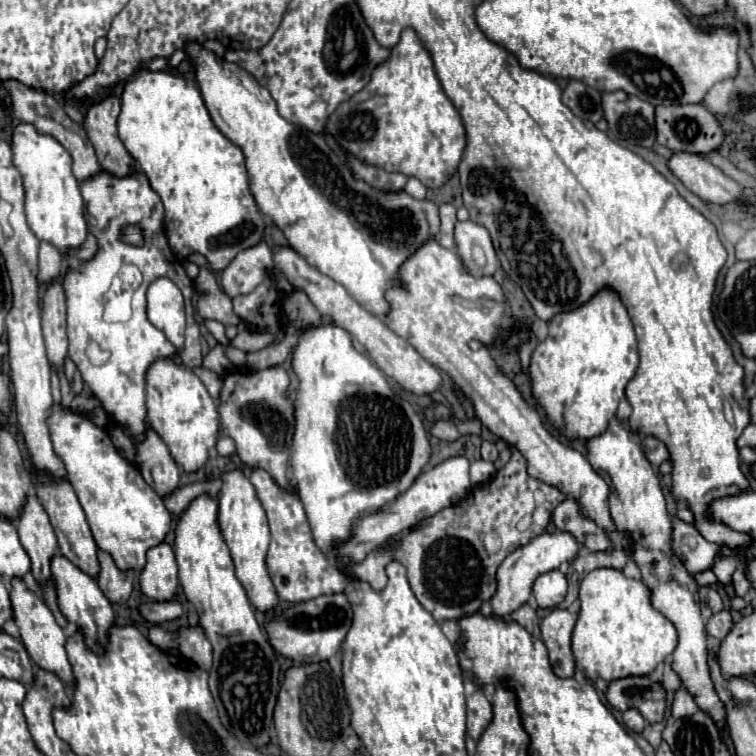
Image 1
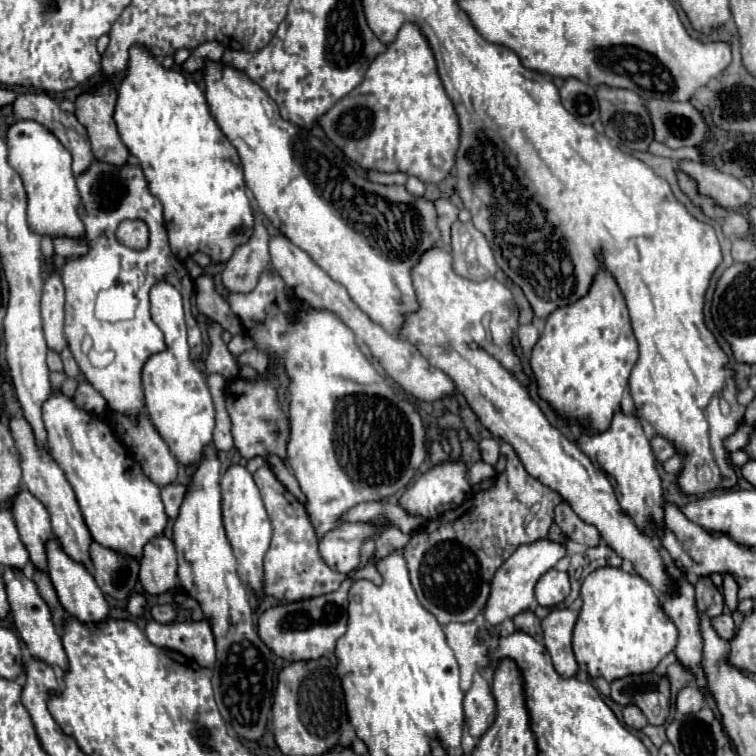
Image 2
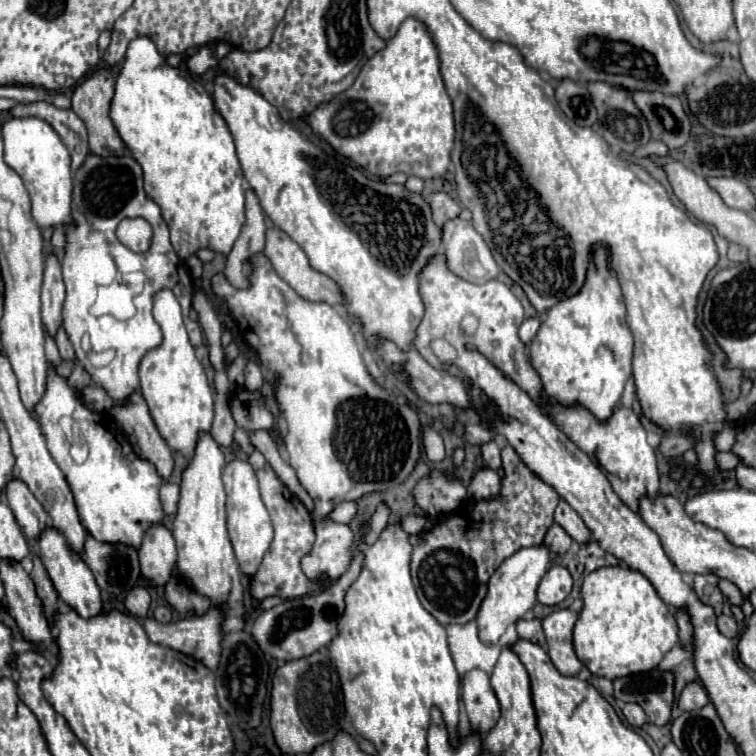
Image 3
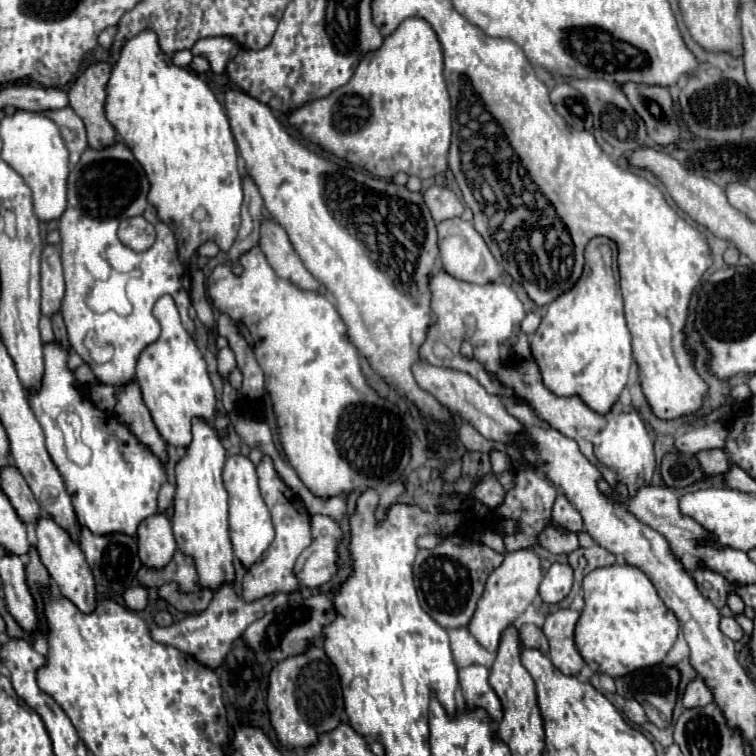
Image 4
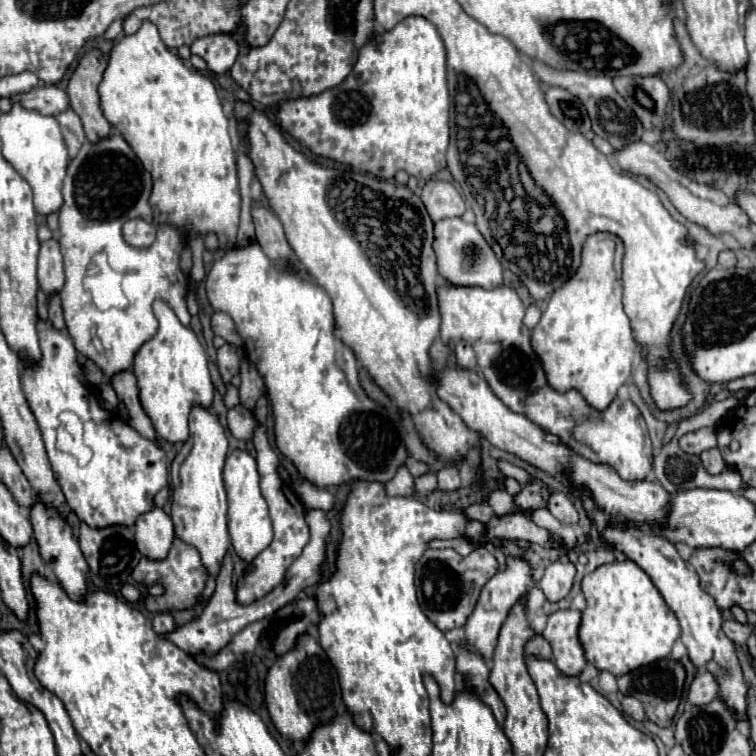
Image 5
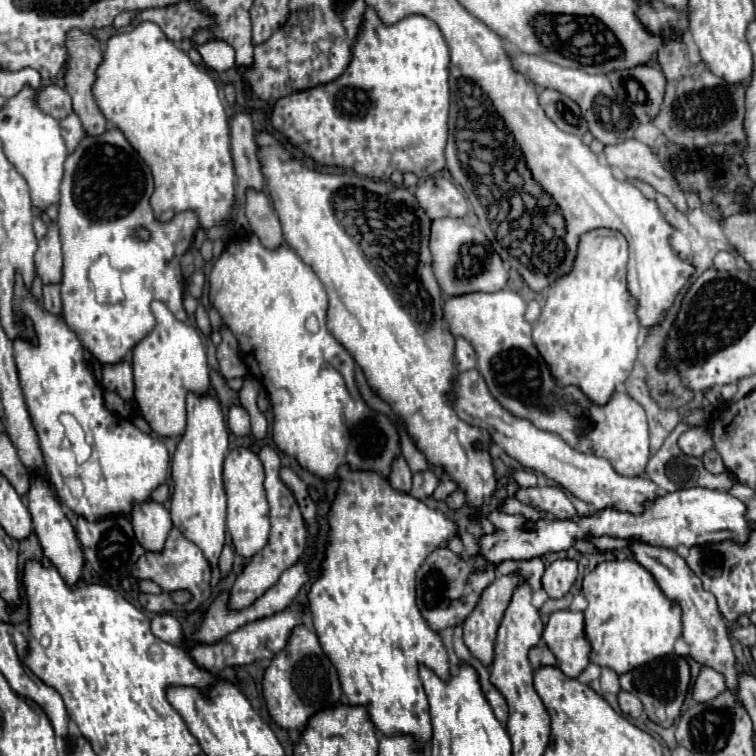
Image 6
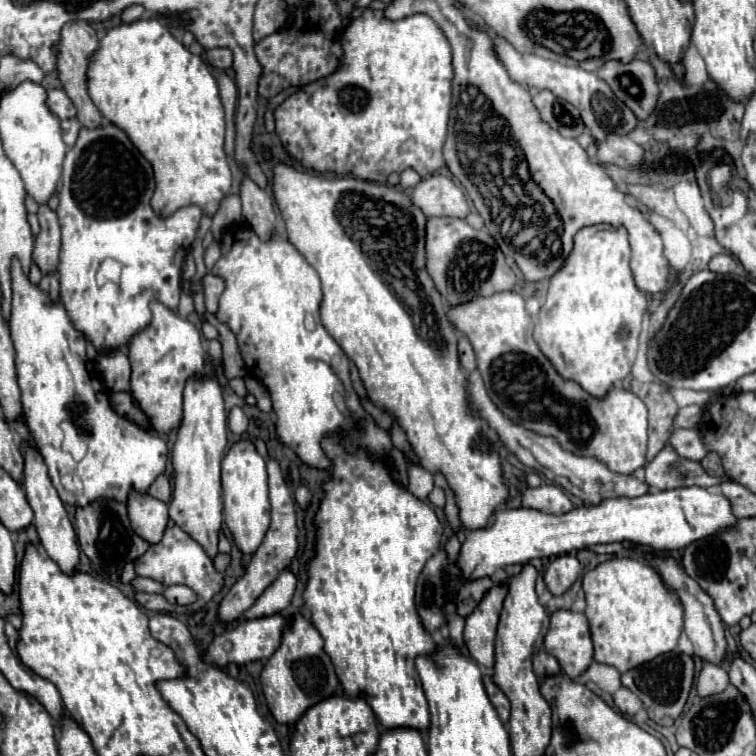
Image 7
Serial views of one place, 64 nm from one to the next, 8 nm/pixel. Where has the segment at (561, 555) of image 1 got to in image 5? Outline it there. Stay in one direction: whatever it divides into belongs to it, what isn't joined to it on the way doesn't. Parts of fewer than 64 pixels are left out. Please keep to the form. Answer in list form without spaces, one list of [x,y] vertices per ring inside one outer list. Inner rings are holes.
[[[508,558],[508,568],[504,572],[498,572],[492,580],[488,580],[488,584],[482,588],[482,594],[478,598],[474,612],[468,616],[468,620],[464,624],[466,642],[472,648],[472,652],[482,656],[484,660],[492,660],[492,654],[494,654],[494,648],[498,642],[498,632],[500,632],[512,604],[516,604],[516,600],[520,600],[520,596],[526,596],[532,586],[534,586],[534,580],[530,576],[530,564],[520,558]]]

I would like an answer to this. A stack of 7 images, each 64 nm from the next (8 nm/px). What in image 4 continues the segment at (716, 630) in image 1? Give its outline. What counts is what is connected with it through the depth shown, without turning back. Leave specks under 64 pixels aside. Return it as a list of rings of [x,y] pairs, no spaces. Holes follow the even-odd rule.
[[[722,618],[722,620],[720,620],[720,630],[722,630],[730,640],[734,640],[734,642],[742,640],[742,636],[744,636],[744,630],[740,628],[740,624],[738,624],[734,618]]]

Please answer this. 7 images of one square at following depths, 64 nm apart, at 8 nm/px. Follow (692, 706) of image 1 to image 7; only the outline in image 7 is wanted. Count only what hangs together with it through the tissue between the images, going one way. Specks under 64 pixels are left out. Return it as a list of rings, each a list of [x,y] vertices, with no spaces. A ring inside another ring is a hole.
[[[704,664],[700,676],[698,676],[698,682],[696,682],[696,688],[698,688],[698,696],[712,696],[716,692],[722,692],[726,686],[730,684],[728,680],[728,672],[724,666],[718,666],[718,664]]]

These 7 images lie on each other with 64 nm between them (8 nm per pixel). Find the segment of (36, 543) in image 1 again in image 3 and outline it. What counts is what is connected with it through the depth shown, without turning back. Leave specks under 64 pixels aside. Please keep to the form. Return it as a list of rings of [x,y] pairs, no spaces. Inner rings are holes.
[[[12,478],[4,488],[4,496],[6,496],[8,506],[12,508],[24,536],[38,538],[40,532],[48,526],[48,516],[46,516],[42,504],[28,490],[28,486],[20,478]]]

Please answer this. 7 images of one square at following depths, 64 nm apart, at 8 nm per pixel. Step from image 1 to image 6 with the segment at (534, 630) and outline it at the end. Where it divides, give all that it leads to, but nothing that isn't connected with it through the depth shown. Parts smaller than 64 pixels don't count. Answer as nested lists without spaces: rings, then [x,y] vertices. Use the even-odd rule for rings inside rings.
[[[536,646],[530,652],[530,664],[532,668],[542,668],[542,666],[556,666],[554,654],[548,650],[548,646]]]

